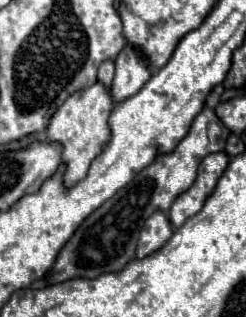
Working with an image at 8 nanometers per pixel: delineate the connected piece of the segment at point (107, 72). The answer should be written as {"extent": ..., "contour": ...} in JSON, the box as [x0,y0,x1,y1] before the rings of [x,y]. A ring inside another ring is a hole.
{"extent":[98,59,114,87],"contour":[[[106,59],[98,69],[98,81],[102,81],[106,87],[110,87],[112,79],[114,79],[114,61]]]}

